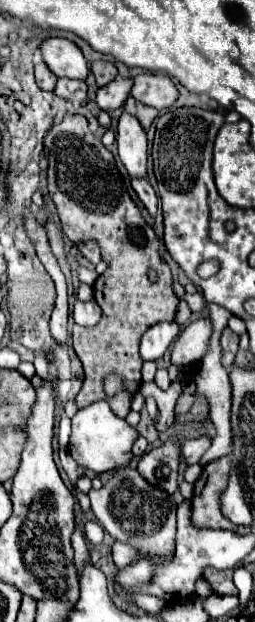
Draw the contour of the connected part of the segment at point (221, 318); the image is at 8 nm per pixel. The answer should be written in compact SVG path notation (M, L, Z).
M210 304L208 306L210 310L210 318L212 318L212 338L210 338L210 346L202 358L202 368L200 368L200 376L196 378L196 390L200 394L204 394L208 398L208 404L210 404L210 420L214 422L216 426L216 436L212 440L212 446L208 450L208 454L204 454L204 458L200 460L200 464L206 464L218 456L224 456L230 454L230 448L232 448L232 432L230 432L230 400L232 400L232 388L230 388L230 380L228 380L228 370L220 364L220 334L222 334L222 328L228 324L228 318L232 316L226 308L218 306L218 304Z

